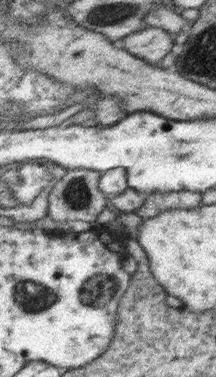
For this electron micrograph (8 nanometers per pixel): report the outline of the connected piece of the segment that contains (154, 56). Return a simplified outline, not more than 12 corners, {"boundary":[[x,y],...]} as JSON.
{"boundary":[[147,27],[123,42],[130,54],[155,64],[174,48],[174,35]]}

